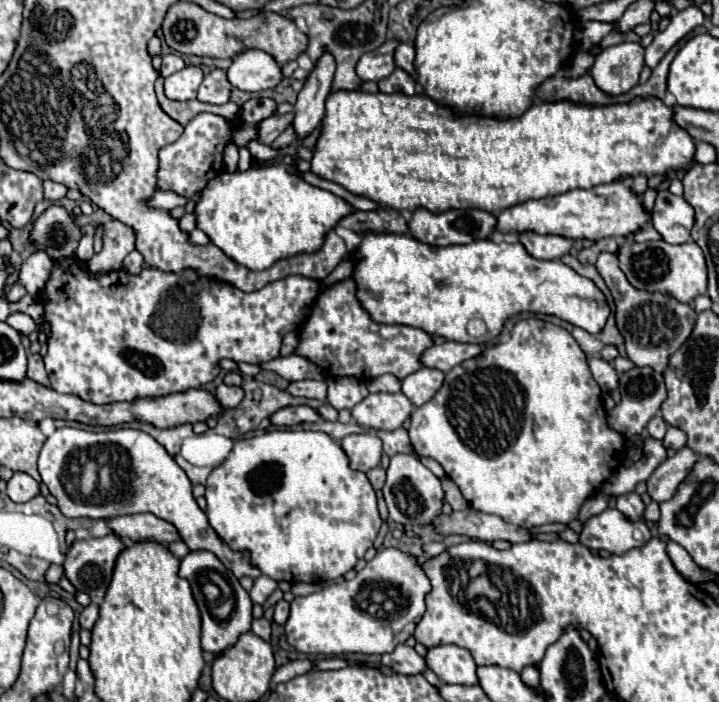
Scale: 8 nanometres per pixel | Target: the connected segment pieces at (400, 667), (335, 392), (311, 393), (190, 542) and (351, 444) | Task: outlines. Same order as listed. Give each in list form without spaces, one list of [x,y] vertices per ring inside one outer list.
[[[400,644],[394,652],[382,656],[382,664],[390,666],[398,674],[422,674],[426,670],[426,662],[422,656],[416,654],[414,648]]]
[[[340,376],[340,378],[328,378],[328,402],[336,408],[352,408],[360,400],[368,396],[368,388],[362,380],[354,376]]]
[[[300,380],[292,382],[288,386],[288,392],[292,396],[304,396],[304,398],[316,398],[316,400],[326,400],[326,382],[324,380]]]
[[[64,426],[58,428],[41,448],[38,458],[38,471],[42,482],[48,486],[50,494],[56,496],[58,508],[68,518],[114,518],[114,516],[126,516],[126,514],[142,514],[150,512],[158,516],[160,520],[166,520],[176,526],[180,540],[190,550],[208,550],[214,552],[222,564],[236,576],[250,576],[258,578],[262,572],[258,566],[252,564],[248,552],[232,550],[220,536],[214,532],[214,528],[208,524],[206,512],[200,510],[192,496],[192,484],[186,476],[186,472],[176,464],[176,460],[166,452],[162,444],[158,444],[150,434],[142,430],[132,428],[120,428],[120,430],[108,430],[108,432],[88,432],[80,428]]]
[[[348,434],[340,440],[342,450],[350,460],[350,468],[368,472],[380,464],[382,442],[372,434]]]

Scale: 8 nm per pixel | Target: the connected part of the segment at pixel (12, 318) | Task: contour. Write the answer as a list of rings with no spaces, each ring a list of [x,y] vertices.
[[[14,312],[14,314],[10,314],[10,316],[6,318],[6,322],[8,322],[12,328],[16,328],[18,332],[22,332],[22,334],[30,334],[30,316],[28,316],[28,314]]]

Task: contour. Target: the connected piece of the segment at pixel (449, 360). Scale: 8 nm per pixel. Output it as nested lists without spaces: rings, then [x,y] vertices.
[[[444,342],[442,346],[430,346],[422,352],[420,362],[426,368],[436,368],[440,372],[450,372],[450,368],[462,364],[462,360],[468,360],[470,356],[478,356],[482,352],[482,346],[478,344],[460,344],[460,342]]]

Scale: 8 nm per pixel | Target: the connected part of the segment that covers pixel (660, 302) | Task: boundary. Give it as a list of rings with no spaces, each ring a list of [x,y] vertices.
[[[600,252],[596,260],[596,270],[604,278],[608,290],[612,292],[616,304],[616,312],[614,312],[616,326],[624,338],[626,356],[636,366],[650,366],[656,372],[664,372],[668,368],[668,358],[688,340],[690,332],[694,330],[694,322],[698,318],[694,306],[686,302],[678,302],[670,294],[646,292],[634,288],[618,266],[618,254]]]

